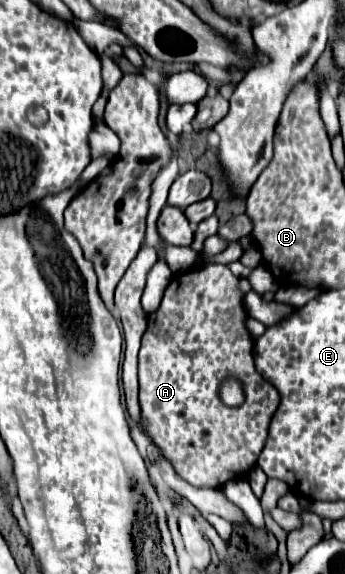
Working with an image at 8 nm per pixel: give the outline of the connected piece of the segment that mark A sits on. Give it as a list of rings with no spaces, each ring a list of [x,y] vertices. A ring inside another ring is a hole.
[[[208,265],[174,275],[160,307],[148,315],[148,329],[138,355],[140,431],[146,431],[144,435],[172,463],[176,475],[194,487],[222,487],[226,481],[236,479],[236,475],[246,477],[264,449],[270,419],[280,403],[278,391],[254,367],[254,339],[246,329],[246,319],[238,277],[226,265]],[[226,377],[236,377],[242,383],[246,399],[238,407],[228,407],[220,399],[218,391]]]

